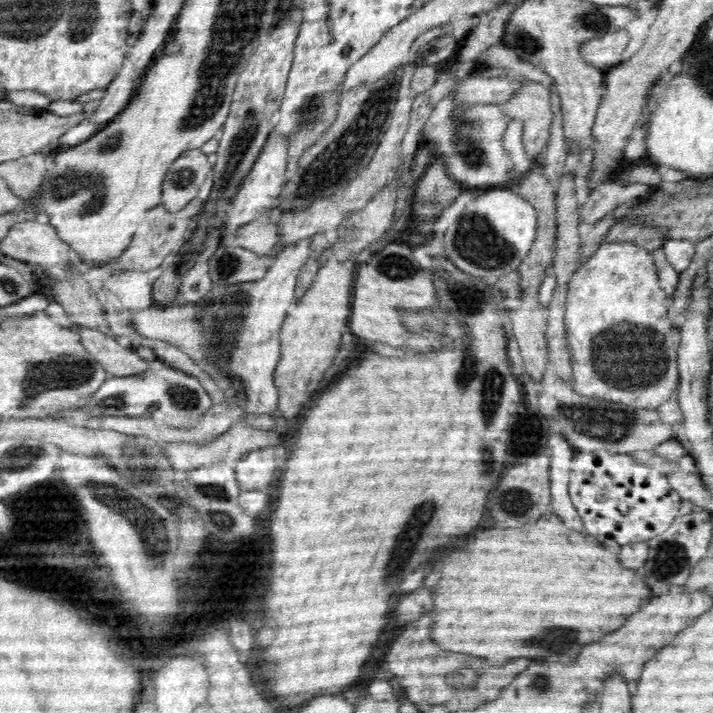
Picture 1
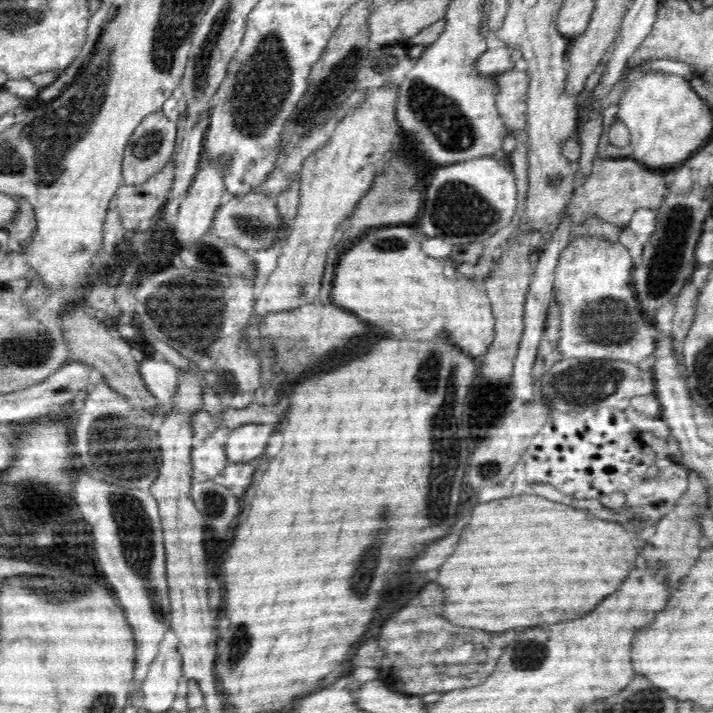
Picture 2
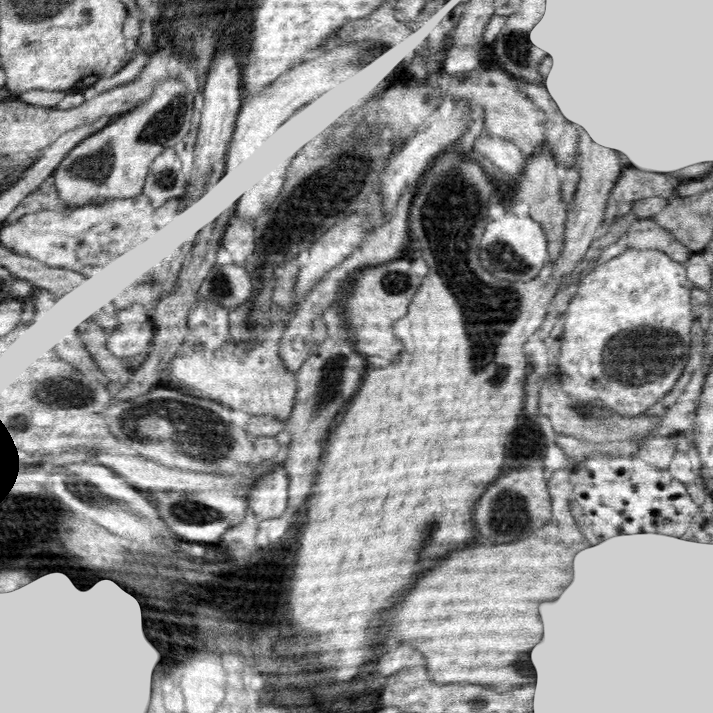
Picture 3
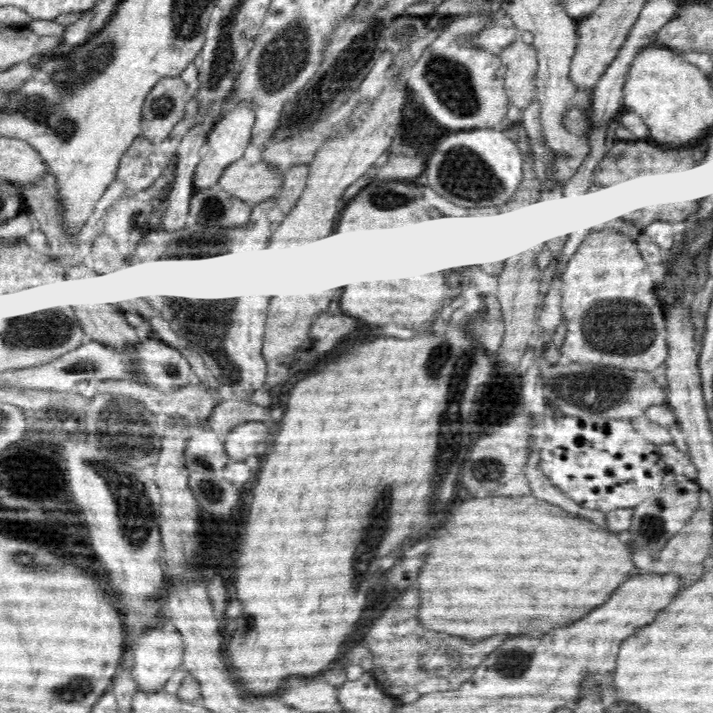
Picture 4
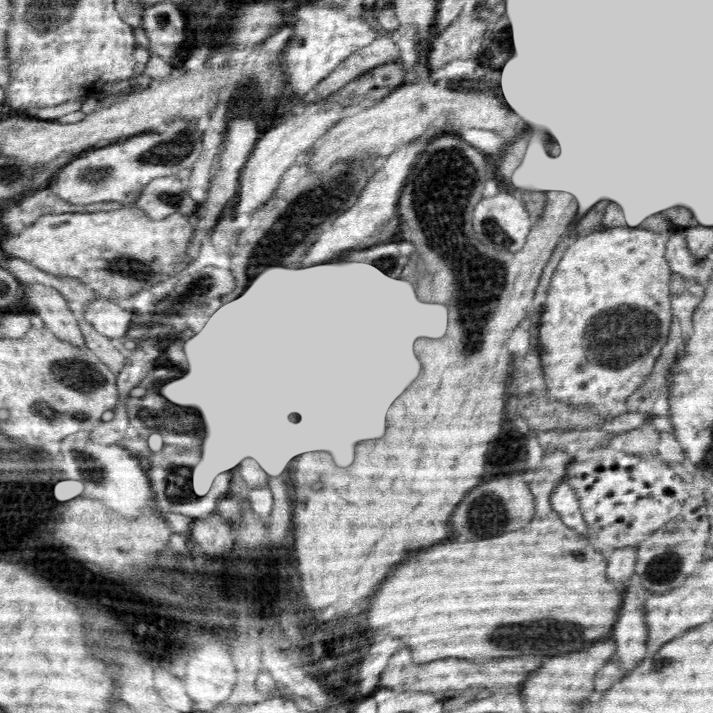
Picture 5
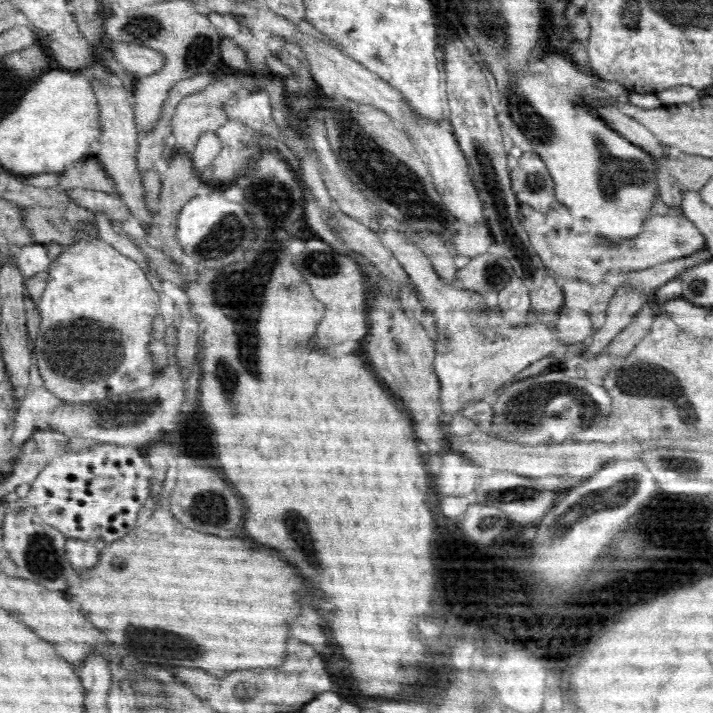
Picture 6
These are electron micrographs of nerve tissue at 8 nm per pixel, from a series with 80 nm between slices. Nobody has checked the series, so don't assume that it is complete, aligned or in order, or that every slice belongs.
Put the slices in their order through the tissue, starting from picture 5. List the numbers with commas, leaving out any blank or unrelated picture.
5, 3, 6, 1, 4, 2

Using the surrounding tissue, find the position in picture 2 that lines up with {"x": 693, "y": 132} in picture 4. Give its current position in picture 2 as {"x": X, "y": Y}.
{"x": 681, "y": 144}

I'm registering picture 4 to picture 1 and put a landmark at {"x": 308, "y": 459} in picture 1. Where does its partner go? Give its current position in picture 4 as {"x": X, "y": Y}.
{"x": 288, "y": 435}

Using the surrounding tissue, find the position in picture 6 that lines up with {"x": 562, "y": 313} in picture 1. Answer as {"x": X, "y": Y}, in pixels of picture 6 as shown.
{"x": 147, "y": 308}

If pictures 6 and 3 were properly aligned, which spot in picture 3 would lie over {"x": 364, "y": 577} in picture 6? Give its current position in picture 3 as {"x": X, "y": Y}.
{"x": 356, "y": 593}

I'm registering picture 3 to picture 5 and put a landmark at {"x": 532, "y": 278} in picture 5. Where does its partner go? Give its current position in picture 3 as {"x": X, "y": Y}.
{"x": 548, "y": 303}

